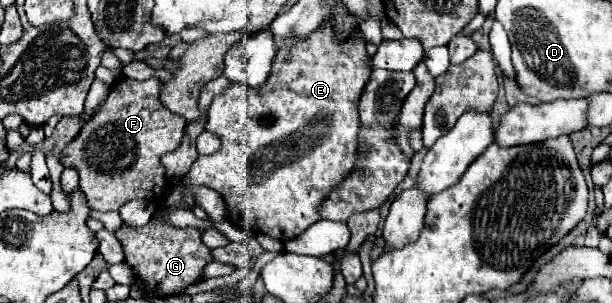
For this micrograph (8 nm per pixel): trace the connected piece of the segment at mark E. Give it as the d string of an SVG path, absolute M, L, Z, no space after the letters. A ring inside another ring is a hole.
M322 22L314 34L292 50L276 54L272 74L264 86L240 88L232 84L222 96L214 98L206 112L206 130L222 138L222 148L210 156L198 156L186 180L196 186L216 190L228 208L228 220L248 234L268 234L276 240L292 240L308 226L318 222L324 198L350 176L358 144L360 94L370 78L370 58L360 32L348 36L342 44L332 38L328 22Z

